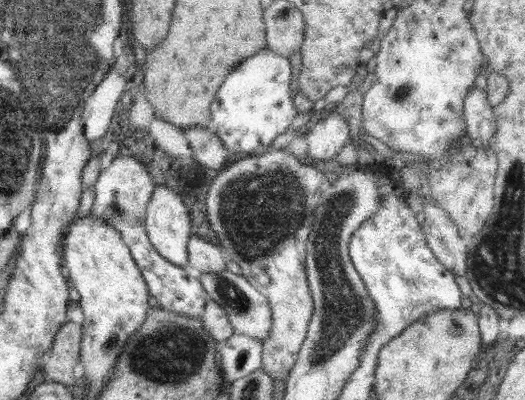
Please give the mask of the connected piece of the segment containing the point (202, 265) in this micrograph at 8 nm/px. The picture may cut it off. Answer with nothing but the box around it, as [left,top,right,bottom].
[188,235,228,273]

